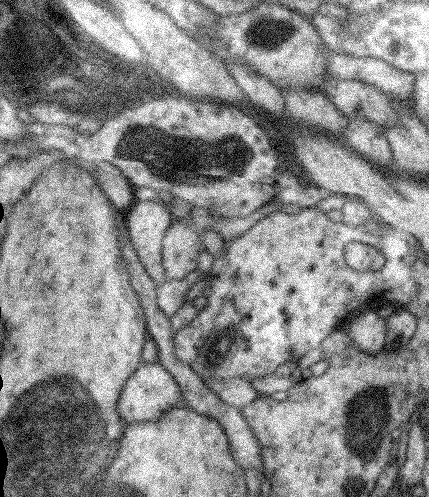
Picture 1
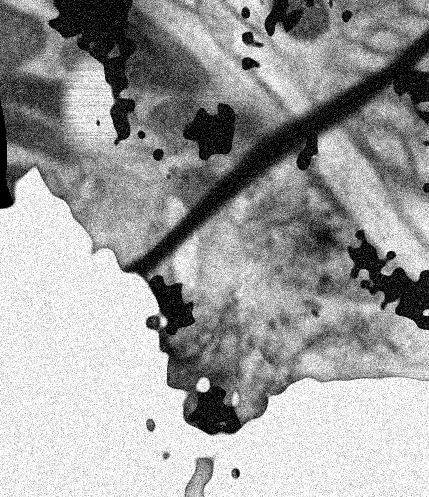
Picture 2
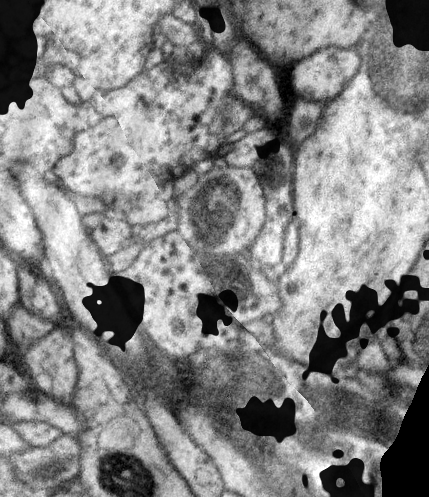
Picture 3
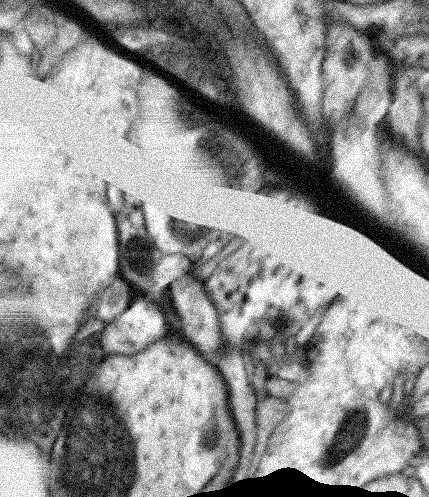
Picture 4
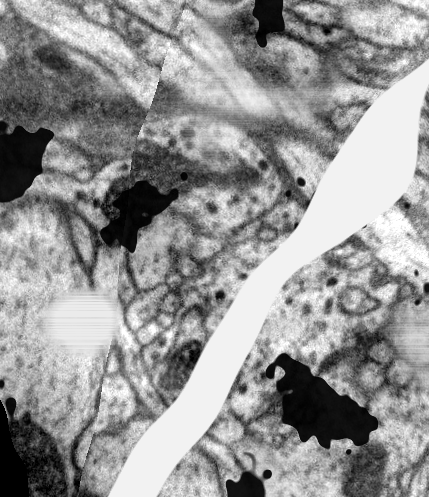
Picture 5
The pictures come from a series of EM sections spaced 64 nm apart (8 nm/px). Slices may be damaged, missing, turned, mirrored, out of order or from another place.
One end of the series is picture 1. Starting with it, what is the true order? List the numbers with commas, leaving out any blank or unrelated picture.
1, 5, 2, 3, 4

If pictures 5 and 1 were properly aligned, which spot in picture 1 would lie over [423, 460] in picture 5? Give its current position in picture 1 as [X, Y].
[422, 406]

